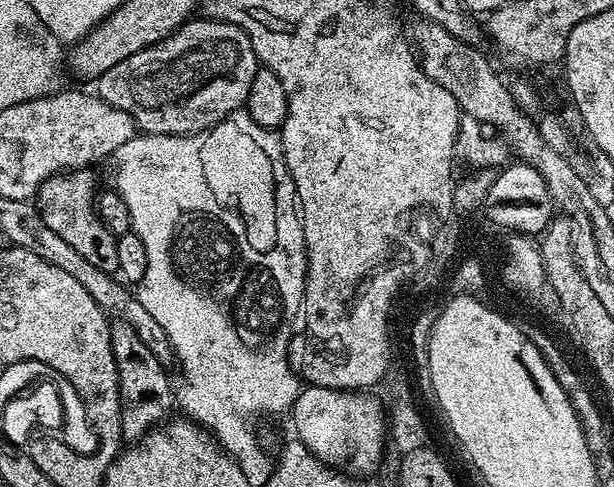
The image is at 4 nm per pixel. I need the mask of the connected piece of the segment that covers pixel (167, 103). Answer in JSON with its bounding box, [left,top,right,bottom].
[96,18,260,136]

